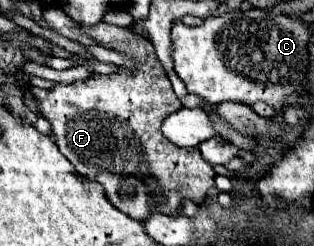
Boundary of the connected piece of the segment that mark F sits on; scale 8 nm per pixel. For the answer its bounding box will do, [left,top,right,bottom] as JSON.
[37,23,215,221]

